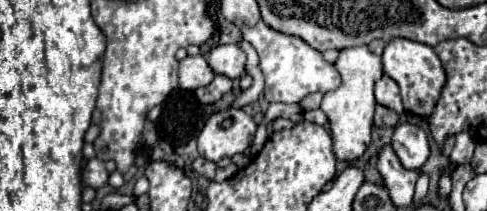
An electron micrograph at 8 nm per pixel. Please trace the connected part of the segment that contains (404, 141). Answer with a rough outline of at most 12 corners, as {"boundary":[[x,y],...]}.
{"boundary":[[398,124],[392,148],[408,170],[420,170],[430,154],[426,132]]}

